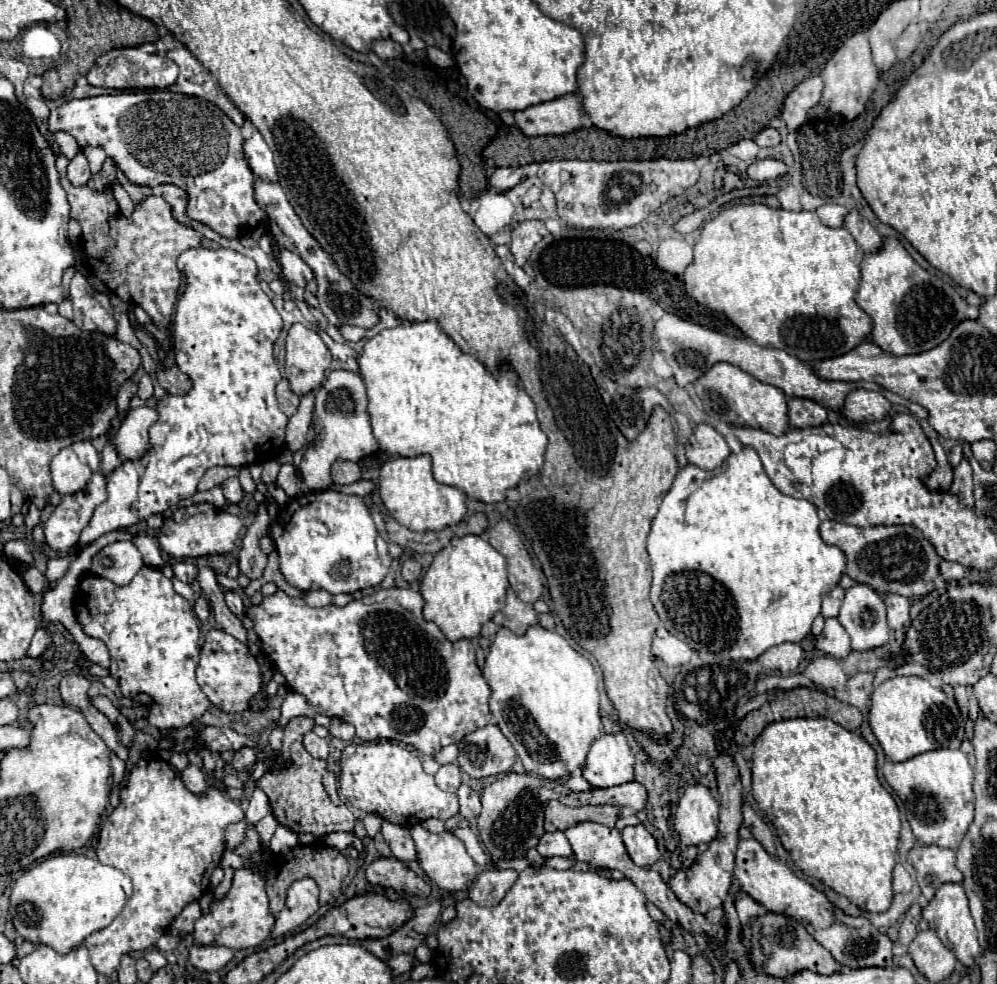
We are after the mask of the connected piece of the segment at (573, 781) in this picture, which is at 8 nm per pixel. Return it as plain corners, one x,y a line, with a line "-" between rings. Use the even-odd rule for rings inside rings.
574,772
570,778
568,778
568,782
566,782
574,792
582,792
582,790
592,790
592,786
582,778
582,774
580,772

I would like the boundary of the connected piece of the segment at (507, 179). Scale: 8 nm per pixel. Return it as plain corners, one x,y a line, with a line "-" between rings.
496,168
496,172
490,176
490,186
500,188
500,190
510,190
518,182
524,180
522,168

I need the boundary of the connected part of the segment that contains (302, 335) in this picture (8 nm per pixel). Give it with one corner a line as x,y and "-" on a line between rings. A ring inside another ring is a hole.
294,324
288,330
288,338
286,338
286,366
284,366
284,376
290,380
290,388
298,396
318,390
326,376
328,366
330,366
330,352
328,352
326,344
322,342
322,338
312,328

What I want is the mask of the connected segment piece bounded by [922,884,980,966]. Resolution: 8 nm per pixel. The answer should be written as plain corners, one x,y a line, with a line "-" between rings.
942,884
934,894
932,902
922,910
922,918
928,922
928,928
938,934
942,944
948,946
964,966
974,964
976,956
980,954
980,946
976,940
976,928
968,910
968,900
960,884

